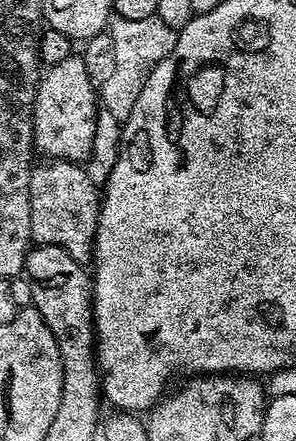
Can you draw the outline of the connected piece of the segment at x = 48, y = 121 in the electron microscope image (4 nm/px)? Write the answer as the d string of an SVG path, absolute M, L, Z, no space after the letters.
M72 56L40 75L33 101L33 145L46 159L64 158L78 164L90 157L95 141L99 90L93 84L81 56Z

